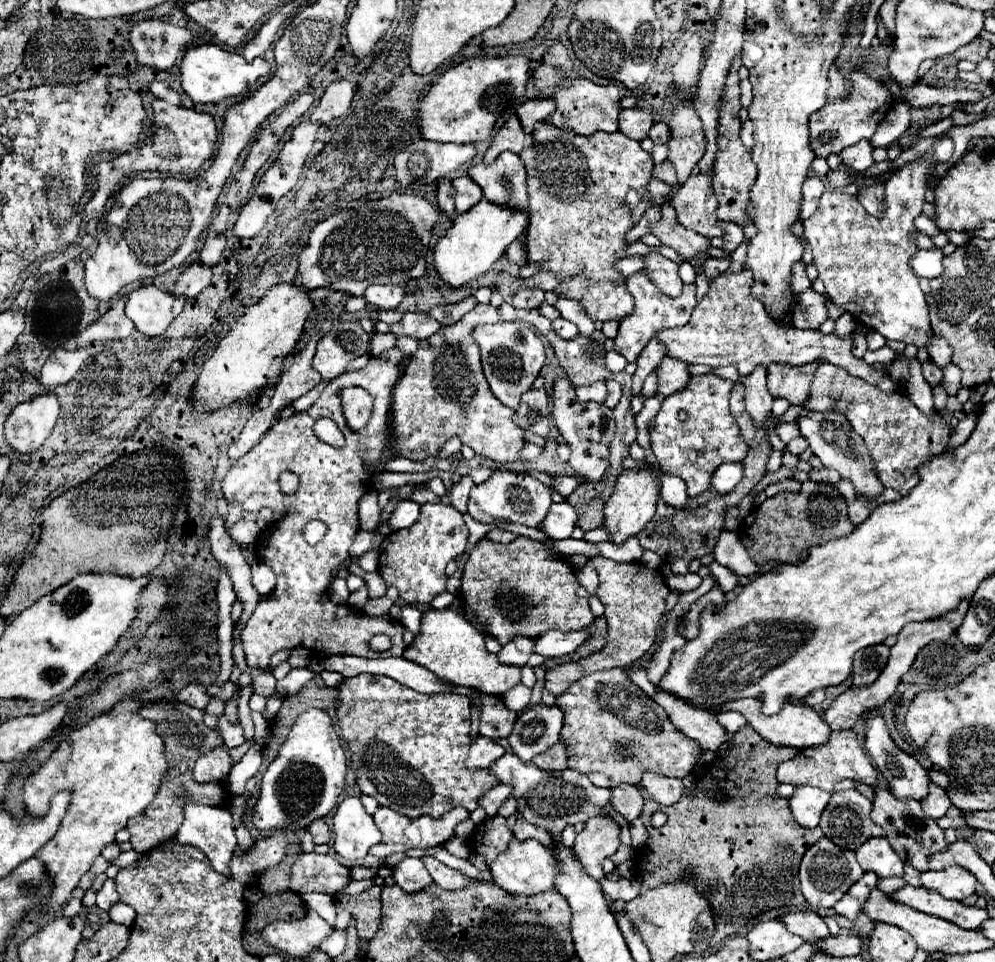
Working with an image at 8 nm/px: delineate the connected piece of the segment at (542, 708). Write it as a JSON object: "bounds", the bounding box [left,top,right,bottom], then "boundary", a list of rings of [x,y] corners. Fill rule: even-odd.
{"bounds":[507,703,563,763],"boundary":[[[535,703],[519,715],[507,741],[521,761],[531,763],[535,755],[547,751],[559,741],[561,727],[563,711],[557,705],[549,707],[545,703]]]}

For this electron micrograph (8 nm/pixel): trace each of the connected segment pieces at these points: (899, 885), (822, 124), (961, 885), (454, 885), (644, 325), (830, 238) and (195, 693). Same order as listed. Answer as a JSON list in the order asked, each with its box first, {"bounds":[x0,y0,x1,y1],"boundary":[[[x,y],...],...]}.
[{"bounds":[877,877,907,895],"boundary":[[[887,877],[887,879],[879,879],[877,885],[879,885],[879,889],[883,889],[887,895],[891,895],[891,893],[903,889],[907,883],[905,883],[903,877]]]},{"bounds":[809,69,893,159],"boundary":[[[855,69],[851,75],[853,89],[849,93],[849,99],[835,99],[827,101],[823,109],[815,111],[809,117],[809,133],[811,133],[811,149],[815,157],[827,159],[831,153],[841,153],[845,147],[855,145],[861,139],[869,139],[877,125],[883,121],[887,111],[893,107],[893,99],[889,91],[875,79],[867,77],[865,71]]]},{"bounds":[921,867,977,901],"boundary":[[[947,867],[941,871],[923,871],[921,885],[925,889],[937,891],[945,899],[963,901],[965,897],[975,893],[977,879],[971,871],[963,867]]]},{"bounds":[423,857,469,889],"boundary":[[[423,857],[423,865],[429,871],[429,875],[433,877],[433,881],[437,885],[441,885],[443,889],[463,889],[469,881],[469,877],[465,877],[461,871],[445,867],[443,863],[439,863],[433,857]]]},{"bounds":[615,271,697,363],"boundary":[[[643,271],[627,277],[627,291],[633,295],[635,307],[619,325],[619,335],[615,339],[615,351],[621,353],[629,363],[633,363],[637,359],[637,355],[641,353],[641,349],[651,341],[651,337],[657,331],[689,323],[691,311],[697,305],[697,297],[695,297],[695,285],[693,283],[683,285],[683,293],[679,297],[665,297]]]},{"bounds":[803,135,953,349],"boundary":[[[943,135],[933,143],[931,153],[895,169],[885,185],[883,219],[865,213],[863,205],[859,205],[853,195],[825,191],[817,211],[803,221],[805,237],[813,247],[819,279],[825,283],[825,291],[833,303],[849,311],[859,325],[879,331],[885,339],[897,339],[905,345],[915,345],[917,349],[929,349],[931,325],[919,277],[909,269],[909,259],[917,253],[917,229],[913,219],[921,213],[927,181],[933,175],[935,165],[945,163],[951,155],[953,141]]]},{"bounds":[177,683,211,709],"boundary":[[[189,683],[187,687],[183,687],[183,689],[179,691],[177,699],[179,699],[181,703],[187,703],[187,705],[195,707],[195,709],[205,709],[205,705],[209,703],[211,697],[205,693],[203,685],[197,685],[197,689],[191,689],[191,683]]]}]

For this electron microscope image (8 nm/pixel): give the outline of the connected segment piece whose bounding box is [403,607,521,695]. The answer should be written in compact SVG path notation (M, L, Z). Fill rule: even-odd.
M445 607L441 611L429 609L427 613L423 613L419 635L409 647L405 647L403 657L431 669L443 681L473 687L481 693L503 695L513 685L521 683L521 669L503 665L499 663L497 655L487 653L483 633L471 627L471 623L467 623L467 619L463 619L463 615L455 607Z

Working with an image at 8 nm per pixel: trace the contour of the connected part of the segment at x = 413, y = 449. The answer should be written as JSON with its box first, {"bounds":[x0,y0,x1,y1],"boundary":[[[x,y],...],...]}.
{"bounds":[389,303,525,463],"boundary":[[[479,303],[455,325],[441,327],[435,335],[419,341],[419,349],[409,357],[393,389],[389,431],[395,455],[425,461],[433,457],[449,437],[459,437],[461,443],[485,459],[501,463],[519,459],[519,451],[525,445],[525,431],[513,423],[513,411],[491,393],[481,369],[479,345],[475,345],[471,337],[477,325],[497,321],[499,309]]]}

